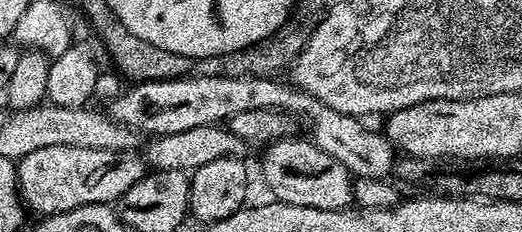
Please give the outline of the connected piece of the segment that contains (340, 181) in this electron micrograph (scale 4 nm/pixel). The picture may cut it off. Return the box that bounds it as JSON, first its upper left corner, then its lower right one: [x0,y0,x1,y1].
[261,137,353,211]

